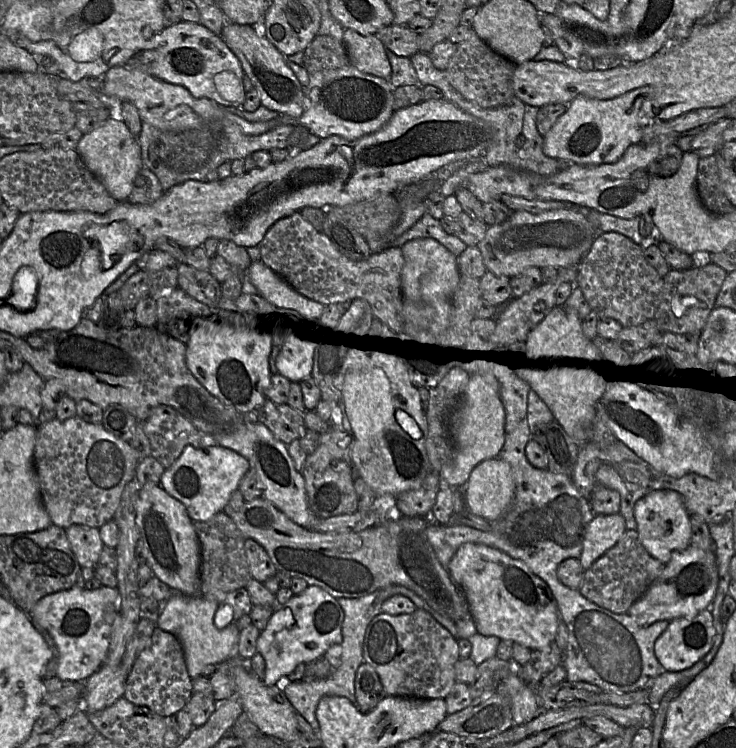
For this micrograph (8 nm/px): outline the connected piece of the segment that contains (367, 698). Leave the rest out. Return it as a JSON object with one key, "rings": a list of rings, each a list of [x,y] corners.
{"rings":[[[362,663],[355,677],[355,697],[362,711],[370,711],[387,696],[375,669]]]}

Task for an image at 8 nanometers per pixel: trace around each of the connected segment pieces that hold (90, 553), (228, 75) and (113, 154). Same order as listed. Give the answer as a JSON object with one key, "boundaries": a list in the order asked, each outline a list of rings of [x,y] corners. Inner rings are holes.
{"boundaries":[[[[75,524],[65,529],[71,549],[83,567],[95,568],[104,546],[99,529],[82,524]]],[[[182,21],[164,28],[158,35],[157,47],[136,52],[129,58],[126,66],[146,71],[165,82],[181,85],[194,97],[211,99],[223,107],[241,108],[246,97],[243,86],[244,71],[239,59],[229,49],[220,35],[215,35],[200,23]]],[[[112,116],[103,124],[83,134],[76,148],[80,158],[118,202],[127,201],[134,180],[143,167],[141,147],[119,116]]]]}

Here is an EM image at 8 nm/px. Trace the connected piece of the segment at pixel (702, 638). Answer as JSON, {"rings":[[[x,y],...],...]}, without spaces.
{"rings":[[[709,609],[698,612],[694,617],[677,618],[669,622],[666,630],[654,644],[654,653],[667,672],[681,672],[691,668],[712,648],[716,631]]]}

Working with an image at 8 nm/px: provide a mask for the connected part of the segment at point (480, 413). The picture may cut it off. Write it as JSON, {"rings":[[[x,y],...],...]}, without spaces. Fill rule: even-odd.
{"rings":[[[468,380],[459,406],[450,420],[450,435],[454,455],[441,468],[439,474],[455,489],[469,480],[473,469],[482,461],[497,458],[505,442],[505,409],[497,389],[483,380]]]}

